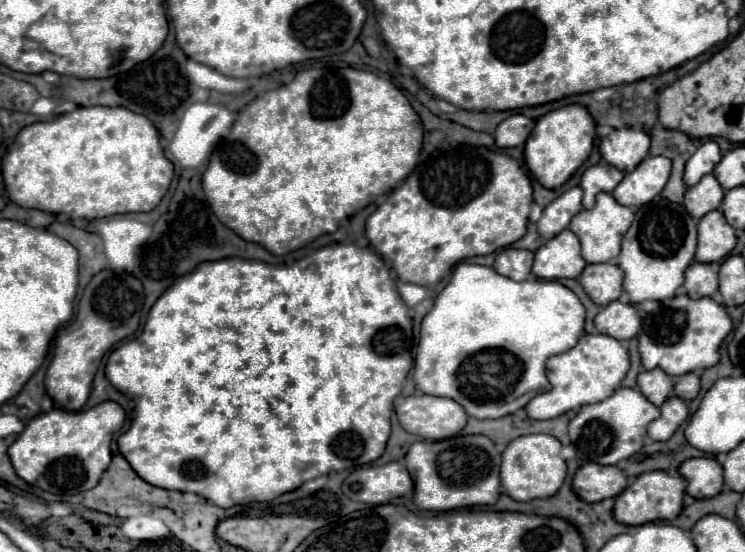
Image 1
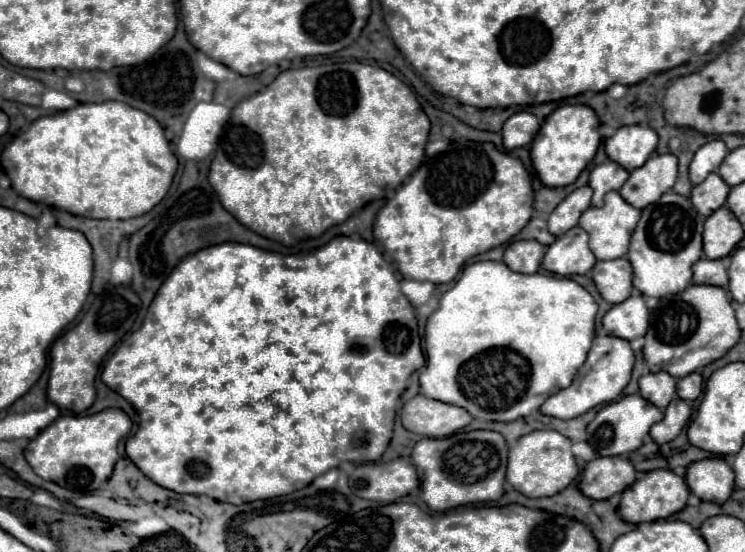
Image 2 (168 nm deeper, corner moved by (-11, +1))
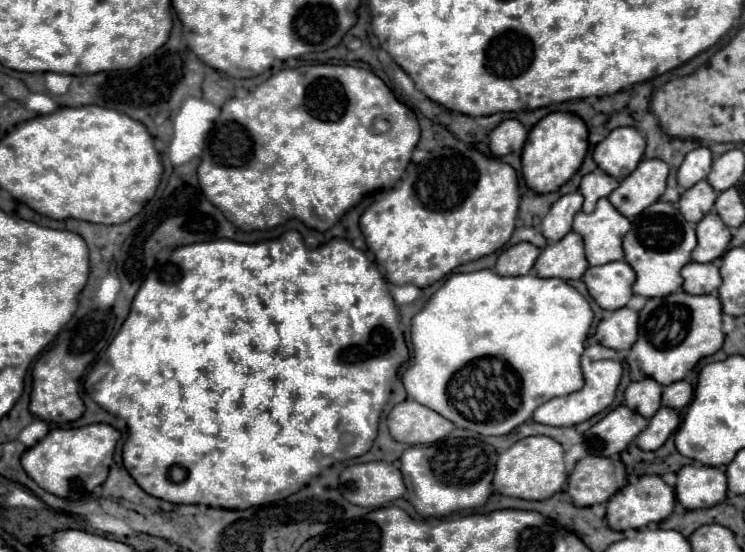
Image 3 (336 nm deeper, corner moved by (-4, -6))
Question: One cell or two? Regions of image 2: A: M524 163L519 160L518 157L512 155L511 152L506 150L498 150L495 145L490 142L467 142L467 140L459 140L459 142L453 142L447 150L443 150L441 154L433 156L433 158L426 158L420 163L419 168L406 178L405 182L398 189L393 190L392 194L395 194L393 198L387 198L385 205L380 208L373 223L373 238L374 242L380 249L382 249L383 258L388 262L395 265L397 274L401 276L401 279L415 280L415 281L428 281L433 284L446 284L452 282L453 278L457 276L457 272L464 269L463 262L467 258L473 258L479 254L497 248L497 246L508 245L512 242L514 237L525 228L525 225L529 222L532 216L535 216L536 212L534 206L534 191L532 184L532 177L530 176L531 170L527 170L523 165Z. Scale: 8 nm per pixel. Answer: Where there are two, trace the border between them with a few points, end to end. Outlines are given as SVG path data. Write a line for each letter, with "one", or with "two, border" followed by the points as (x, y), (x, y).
A: one

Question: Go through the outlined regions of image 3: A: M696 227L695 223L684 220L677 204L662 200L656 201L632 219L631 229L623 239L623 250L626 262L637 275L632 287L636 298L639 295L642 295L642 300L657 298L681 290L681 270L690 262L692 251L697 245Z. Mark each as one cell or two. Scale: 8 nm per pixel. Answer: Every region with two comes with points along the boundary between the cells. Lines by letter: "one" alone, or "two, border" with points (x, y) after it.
A: one

